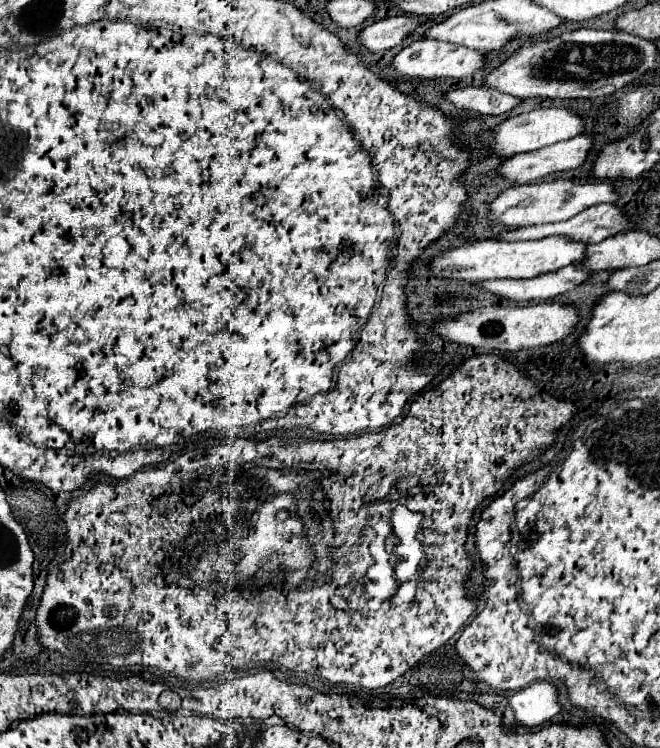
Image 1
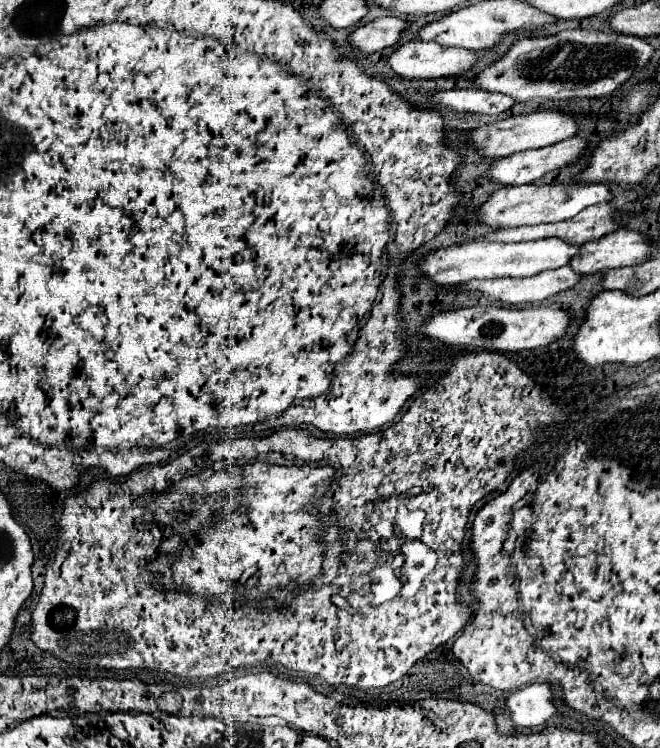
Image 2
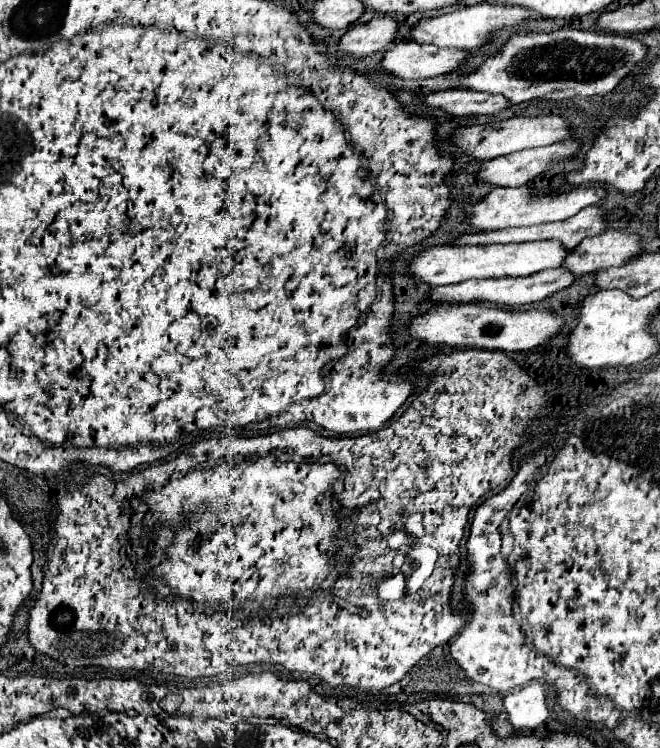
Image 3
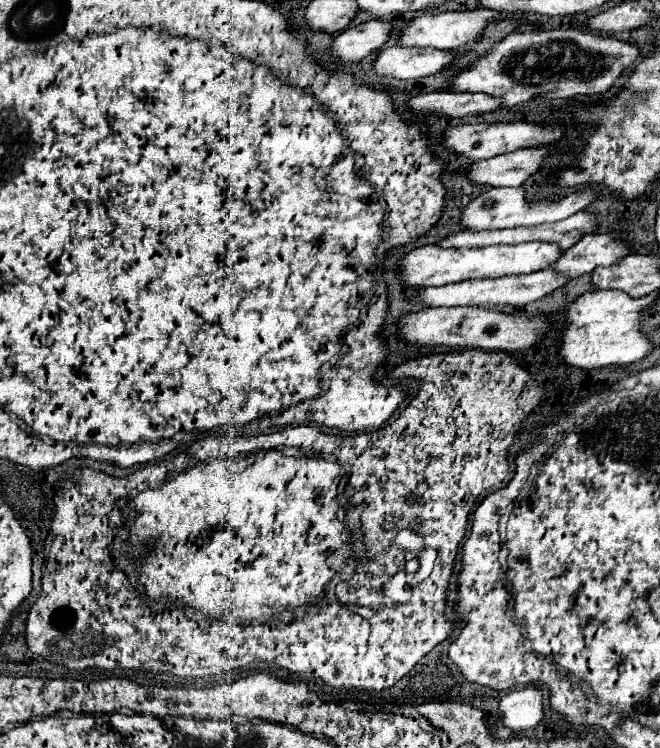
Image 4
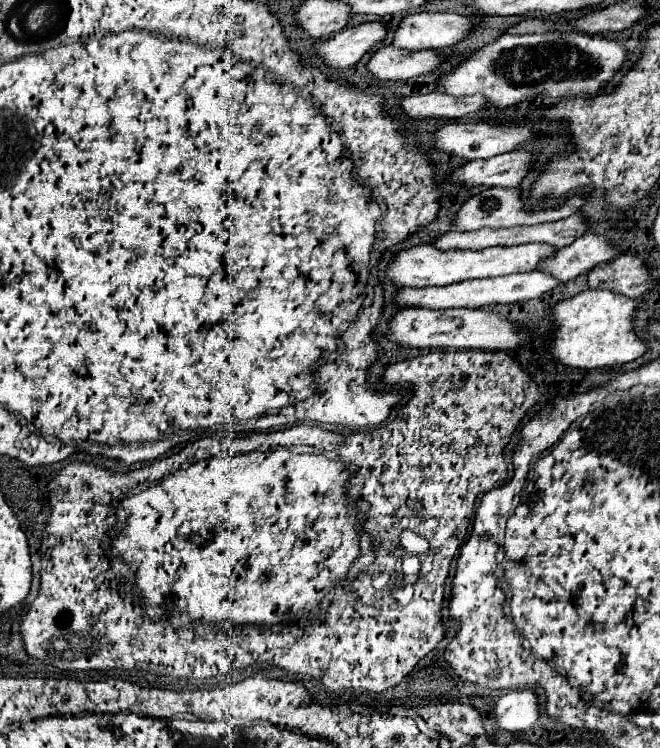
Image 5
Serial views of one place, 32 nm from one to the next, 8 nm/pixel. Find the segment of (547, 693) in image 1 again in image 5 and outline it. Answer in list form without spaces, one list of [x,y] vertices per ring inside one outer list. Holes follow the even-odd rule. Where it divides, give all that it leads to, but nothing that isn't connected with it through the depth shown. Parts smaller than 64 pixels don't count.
[[[510,690],[496,700],[494,718],[498,728],[510,732],[522,732],[536,724],[540,718],[540,704],[534,690]]]

